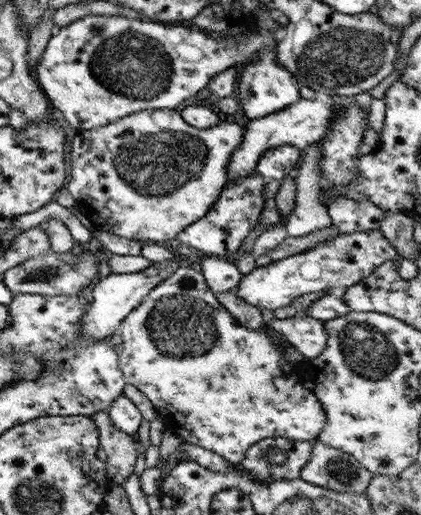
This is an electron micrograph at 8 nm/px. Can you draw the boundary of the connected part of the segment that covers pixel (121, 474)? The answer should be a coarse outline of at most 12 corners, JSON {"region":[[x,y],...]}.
{"region":[[108,410],[91,419],[106,454],[105,473],[112,485],[131,474],[136,450],[130,434],[110,422]]}

